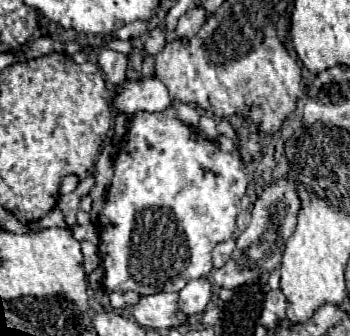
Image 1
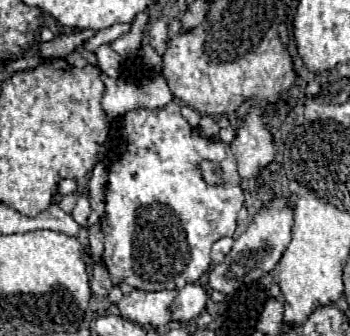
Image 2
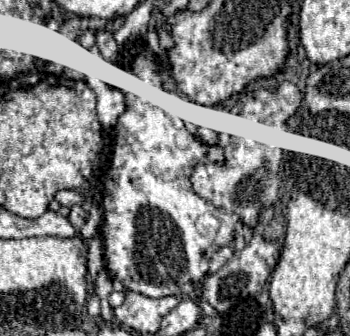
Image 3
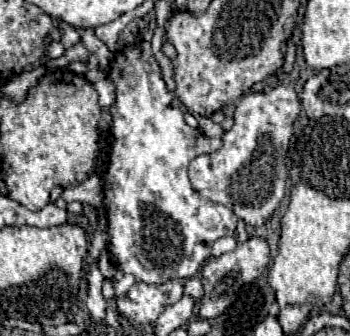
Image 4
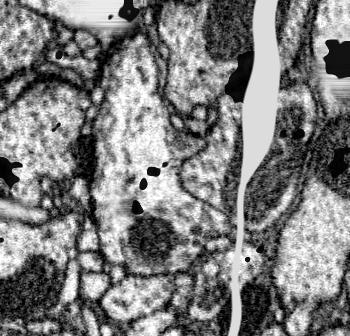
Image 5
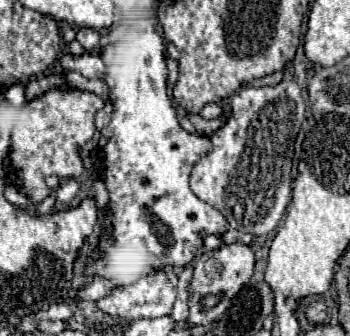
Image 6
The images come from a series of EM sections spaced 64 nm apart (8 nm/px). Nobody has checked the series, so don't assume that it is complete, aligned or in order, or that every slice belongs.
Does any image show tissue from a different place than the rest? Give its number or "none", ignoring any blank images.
none

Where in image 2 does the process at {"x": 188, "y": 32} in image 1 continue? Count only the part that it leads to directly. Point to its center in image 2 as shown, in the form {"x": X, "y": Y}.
{"x": 197, "y": 12}

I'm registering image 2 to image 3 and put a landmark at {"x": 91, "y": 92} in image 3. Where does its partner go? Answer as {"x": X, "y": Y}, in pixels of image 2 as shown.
{"x": 93, "y": 84}

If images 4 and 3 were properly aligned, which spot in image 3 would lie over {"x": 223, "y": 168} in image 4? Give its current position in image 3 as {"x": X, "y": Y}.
{"x": 221, "y": 177}

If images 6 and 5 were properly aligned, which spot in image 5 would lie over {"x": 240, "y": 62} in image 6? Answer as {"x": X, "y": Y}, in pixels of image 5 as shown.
{"x": 226, "y": 62}

